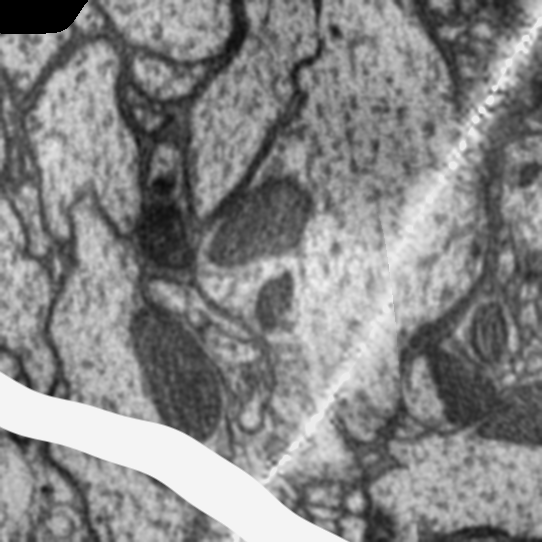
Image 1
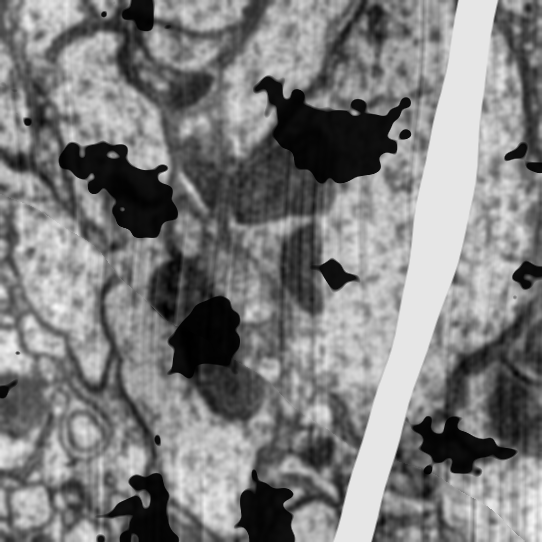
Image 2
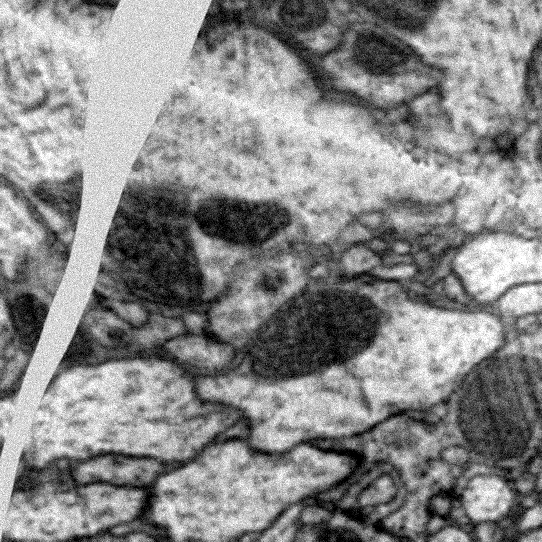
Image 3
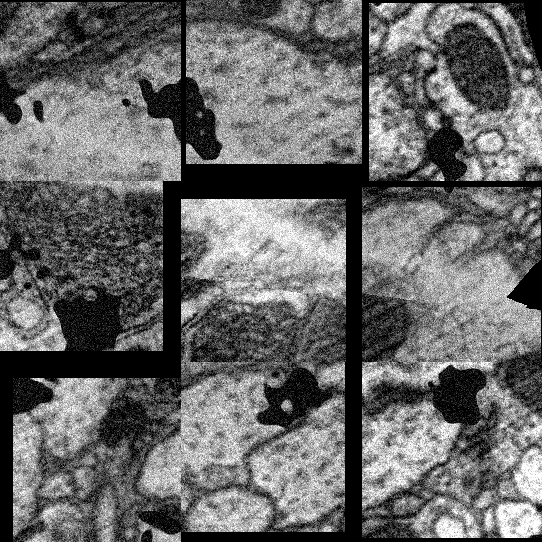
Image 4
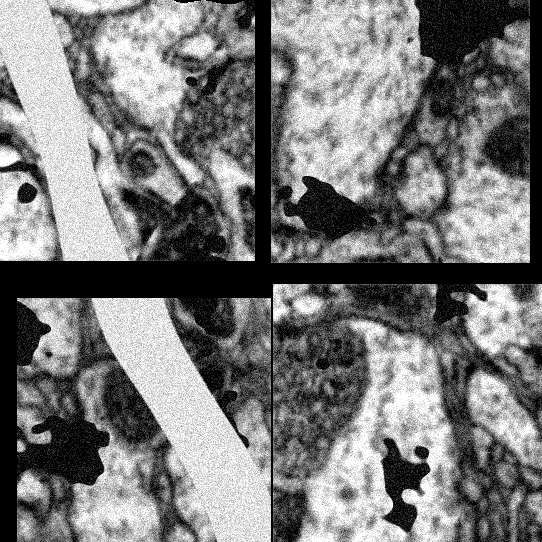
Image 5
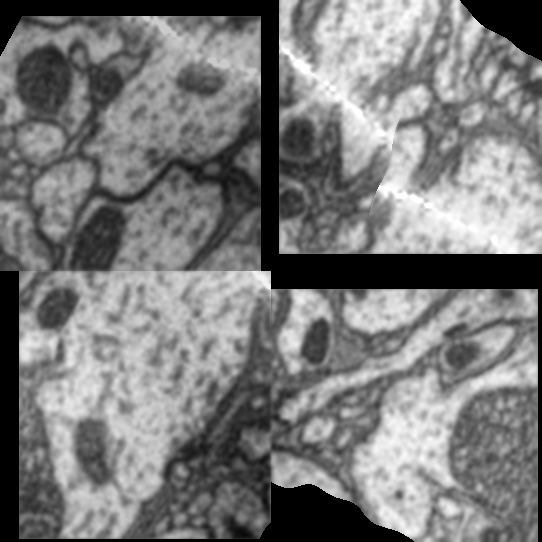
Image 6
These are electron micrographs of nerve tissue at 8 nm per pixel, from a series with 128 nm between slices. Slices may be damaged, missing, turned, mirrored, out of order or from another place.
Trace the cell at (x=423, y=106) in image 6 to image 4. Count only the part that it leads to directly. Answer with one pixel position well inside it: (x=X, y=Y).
(x=450, y=242)

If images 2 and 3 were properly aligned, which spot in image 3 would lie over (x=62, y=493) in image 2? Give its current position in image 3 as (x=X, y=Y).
(x=440, y=514)

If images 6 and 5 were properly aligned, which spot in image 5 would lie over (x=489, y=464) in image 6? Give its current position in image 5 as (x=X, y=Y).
(x=229, y=94)

